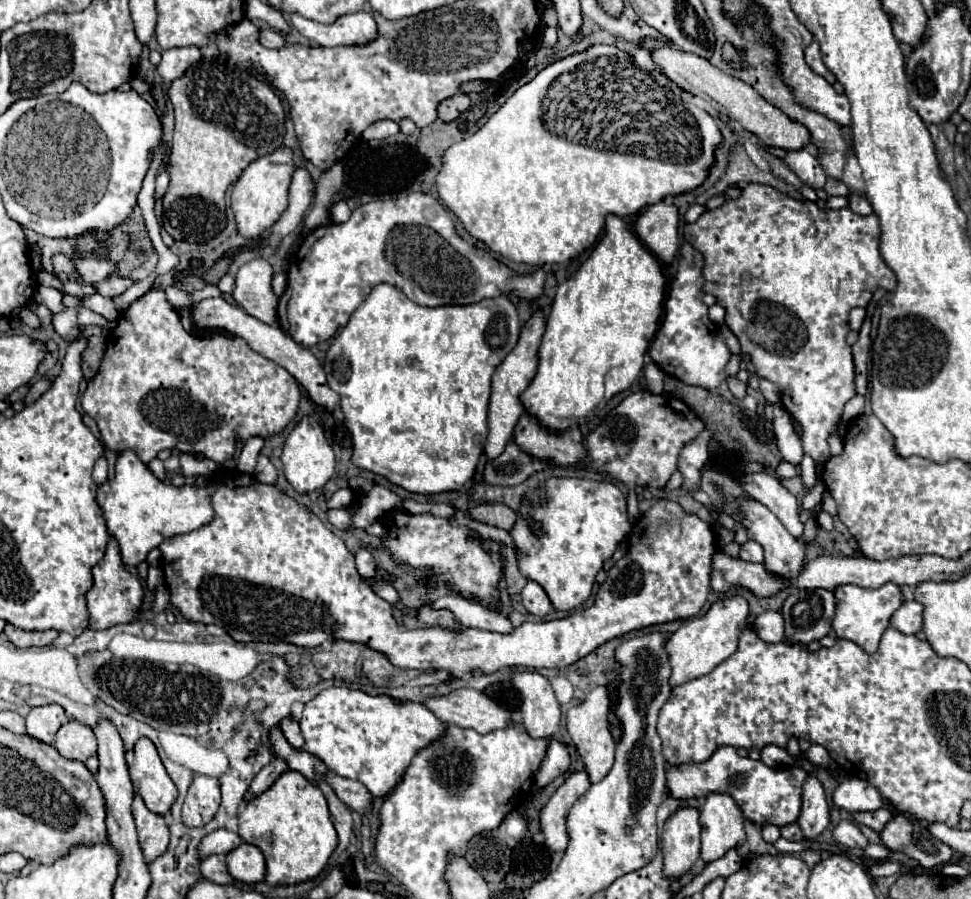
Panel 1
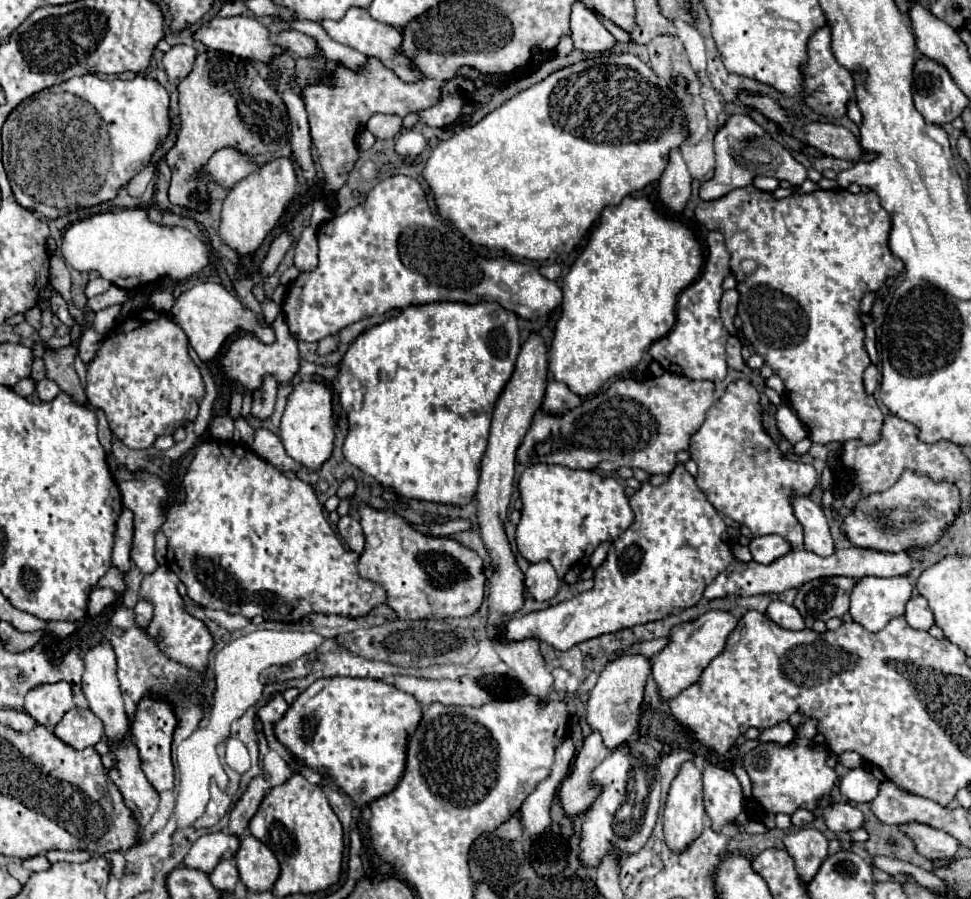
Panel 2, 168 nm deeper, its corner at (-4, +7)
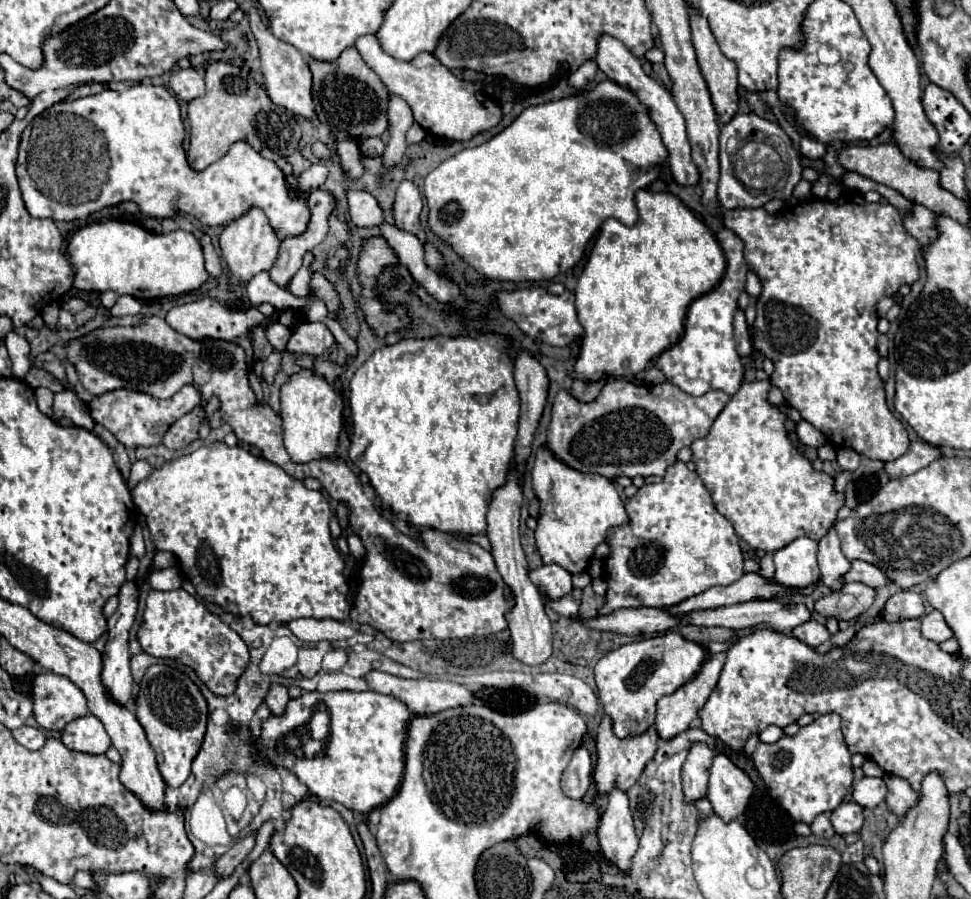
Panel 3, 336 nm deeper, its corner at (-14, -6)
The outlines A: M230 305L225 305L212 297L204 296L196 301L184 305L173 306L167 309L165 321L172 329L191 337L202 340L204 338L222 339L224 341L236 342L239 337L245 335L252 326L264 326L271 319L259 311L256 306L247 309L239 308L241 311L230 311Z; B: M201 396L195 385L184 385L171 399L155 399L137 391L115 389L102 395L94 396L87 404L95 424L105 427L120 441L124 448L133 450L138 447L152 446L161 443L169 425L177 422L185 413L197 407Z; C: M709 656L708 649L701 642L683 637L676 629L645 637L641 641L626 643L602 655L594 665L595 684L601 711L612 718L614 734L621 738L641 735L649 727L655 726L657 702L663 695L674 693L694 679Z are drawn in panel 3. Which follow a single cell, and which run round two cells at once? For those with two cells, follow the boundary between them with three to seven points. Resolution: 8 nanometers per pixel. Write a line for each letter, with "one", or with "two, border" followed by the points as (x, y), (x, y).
A: one
B: one
C: one

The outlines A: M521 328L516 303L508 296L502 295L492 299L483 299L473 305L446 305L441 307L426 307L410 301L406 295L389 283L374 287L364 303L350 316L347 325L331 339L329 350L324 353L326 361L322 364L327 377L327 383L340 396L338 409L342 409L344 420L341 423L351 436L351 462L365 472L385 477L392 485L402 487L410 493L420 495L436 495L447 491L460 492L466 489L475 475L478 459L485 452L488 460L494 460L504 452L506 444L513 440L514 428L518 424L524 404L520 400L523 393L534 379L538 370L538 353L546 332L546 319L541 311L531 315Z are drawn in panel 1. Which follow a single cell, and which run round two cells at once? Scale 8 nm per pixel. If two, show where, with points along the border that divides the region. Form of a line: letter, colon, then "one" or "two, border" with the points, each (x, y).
A: two, border (521, 328), (516, 344), (496, 367), (491, 377), (486, 414), (488, 432), (484, 451)

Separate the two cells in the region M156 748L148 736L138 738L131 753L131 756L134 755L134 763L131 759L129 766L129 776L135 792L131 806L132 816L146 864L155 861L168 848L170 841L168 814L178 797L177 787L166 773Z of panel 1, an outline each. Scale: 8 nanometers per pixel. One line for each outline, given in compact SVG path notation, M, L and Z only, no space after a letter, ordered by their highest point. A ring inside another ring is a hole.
M148 736L138 738L131 756L129 776L133 783L133 791L140 795L146 807L168 817L169 811L178 797L177 787L166 773L156 745Z
M137 794L132 800L131 810L144 860L146 864L152 863L168 848L170 841L168 817L150 811Z

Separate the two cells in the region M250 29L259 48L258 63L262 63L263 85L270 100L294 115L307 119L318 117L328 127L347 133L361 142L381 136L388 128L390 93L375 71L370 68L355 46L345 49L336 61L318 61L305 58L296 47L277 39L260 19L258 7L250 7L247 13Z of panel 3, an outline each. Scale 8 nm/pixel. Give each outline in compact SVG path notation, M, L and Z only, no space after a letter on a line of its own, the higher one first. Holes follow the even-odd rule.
M250 7L246 14L250 20L249 24L253 38L255 38L259 48L260 58L258 63L262 63L260 69L262 69L262 75L266 79L266 83L263 81L263 85L270 96L270 100L275 105L281 105L281 107L286 108L287 112L291 112L294 115L307 119L314 118L315 113L312 100L313 78L308 65L308 59L296 47L280 41L268 30L268 26L260 19L258 7Z
M355 46L345 49L336 61L325 62L309 58L308 65L313 78L314 113L322 123L347 133L359 143L370 137L381 136L386 131L391 94Z

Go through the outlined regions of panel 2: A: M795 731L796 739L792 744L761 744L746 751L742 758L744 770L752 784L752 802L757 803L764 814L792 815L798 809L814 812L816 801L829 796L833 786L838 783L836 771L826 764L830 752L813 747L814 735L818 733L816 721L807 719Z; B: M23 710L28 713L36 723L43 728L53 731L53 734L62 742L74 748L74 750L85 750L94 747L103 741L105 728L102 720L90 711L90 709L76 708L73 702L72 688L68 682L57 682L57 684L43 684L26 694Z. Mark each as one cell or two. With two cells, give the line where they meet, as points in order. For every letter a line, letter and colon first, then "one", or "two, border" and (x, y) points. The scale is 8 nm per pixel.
A: one
B: two, border (75, 707), (72, 707), (55, 724), (53, 730)

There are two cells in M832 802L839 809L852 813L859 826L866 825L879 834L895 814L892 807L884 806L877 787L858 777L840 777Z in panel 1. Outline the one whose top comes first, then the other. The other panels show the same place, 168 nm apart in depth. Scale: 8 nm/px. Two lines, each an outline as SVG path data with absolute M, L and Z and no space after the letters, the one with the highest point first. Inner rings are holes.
M840 777L834 790L832 802L839 809L850 813L871 812L884 806L883 797L877 787L858 777Z
M883 806L876 809L876 811L854 813L853 819L859 826L866 825L866 827L870 827L880 834L884 830L886 823L894 818L894 814L892 807Z

